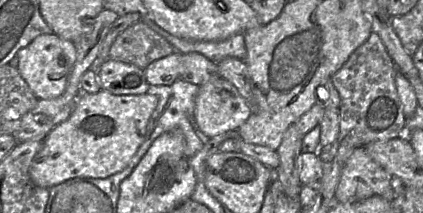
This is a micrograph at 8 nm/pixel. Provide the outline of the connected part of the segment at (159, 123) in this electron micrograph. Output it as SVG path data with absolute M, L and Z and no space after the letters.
M182 79L170 86L152 86L149 94L158 98L158 105L149 121L143 145L150 145L162 134L181 131L185 138L185 155L190 158L203 147L194 131L195 99L199 86Z

